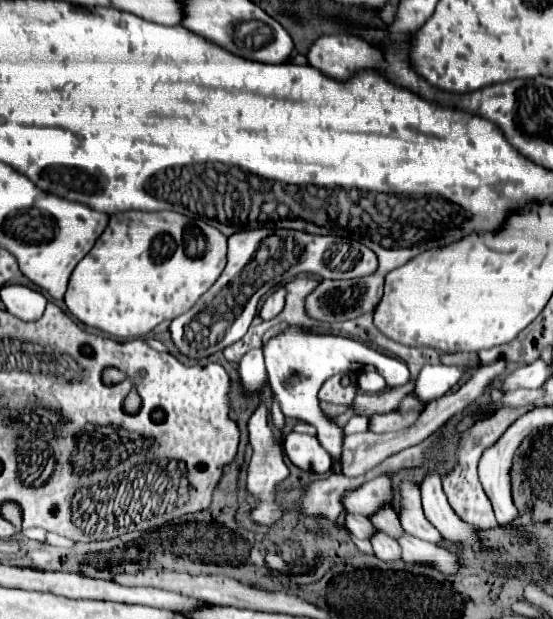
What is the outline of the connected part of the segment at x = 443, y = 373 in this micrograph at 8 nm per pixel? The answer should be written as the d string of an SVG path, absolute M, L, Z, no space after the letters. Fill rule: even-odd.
M426 365L414 381L414 395L426 405L434 399L446 395L464 375L466 367L446 367L446 365Z

